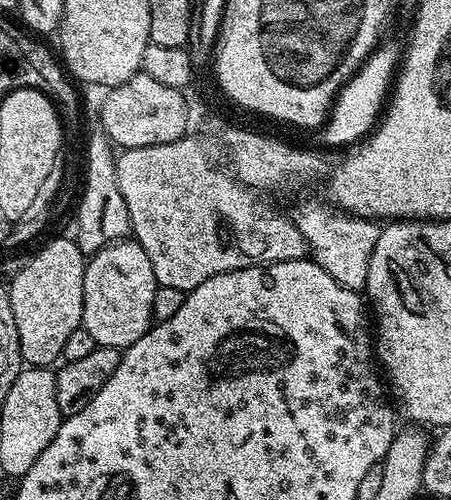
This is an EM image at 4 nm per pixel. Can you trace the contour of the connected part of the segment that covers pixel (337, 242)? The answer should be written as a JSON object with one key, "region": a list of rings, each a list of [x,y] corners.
{"region":[[[324,198],[304,200],[297,206],[296,212],[294,219],[298,230],[304,233],[304,241],[310,249],[310,259],[322,266],[322,270],[326,270],[334,282],[346,286],[346,290],[363,293],[368,287],[370,258],[380,237],[381,225],[364,216],[353,216],[351,212],[333,206]]]}

